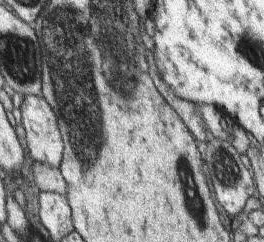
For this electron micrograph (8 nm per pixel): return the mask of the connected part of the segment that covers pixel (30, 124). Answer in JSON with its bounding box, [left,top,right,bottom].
[20,95,64,168]

